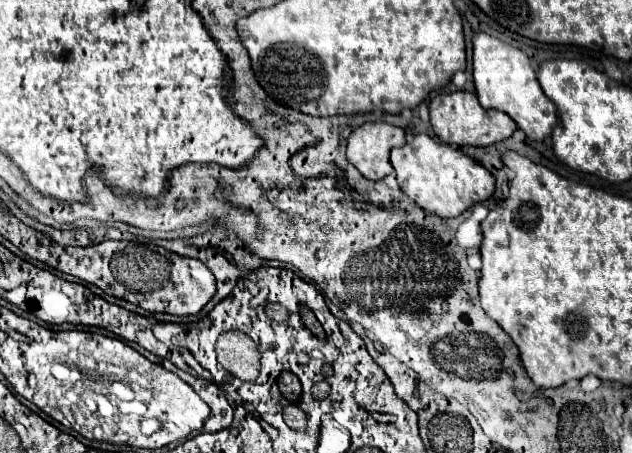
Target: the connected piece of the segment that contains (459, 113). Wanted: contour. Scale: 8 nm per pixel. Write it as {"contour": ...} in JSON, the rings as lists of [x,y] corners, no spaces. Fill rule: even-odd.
{"contour":[[[456,90],[450,94],[440,94],[440,96],[432,98],[428,108],[430,108],[430,122],[432,122],[436,136],[448,144],[490,146],[490,144],[510,138],[512,132],[516,130],[516,122],[506,112],[482,108],[478,102],[478,96],[474,92]]]}

